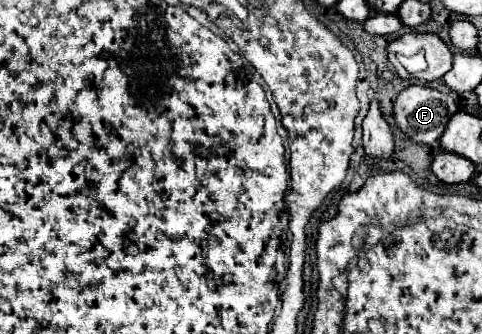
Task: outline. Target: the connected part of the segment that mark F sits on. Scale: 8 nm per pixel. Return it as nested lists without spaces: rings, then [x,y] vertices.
[[[412,85],[404,89],[396,101],[394,101],[394,113],[396,113],[396,125],[416,143],[428,143],[434,145],[440,141],[440,135],[444,133],[444,127],[448,125],[448,119],[460,111],[458,101],[450,93],[442,93],[432,87],[424,85]]]

